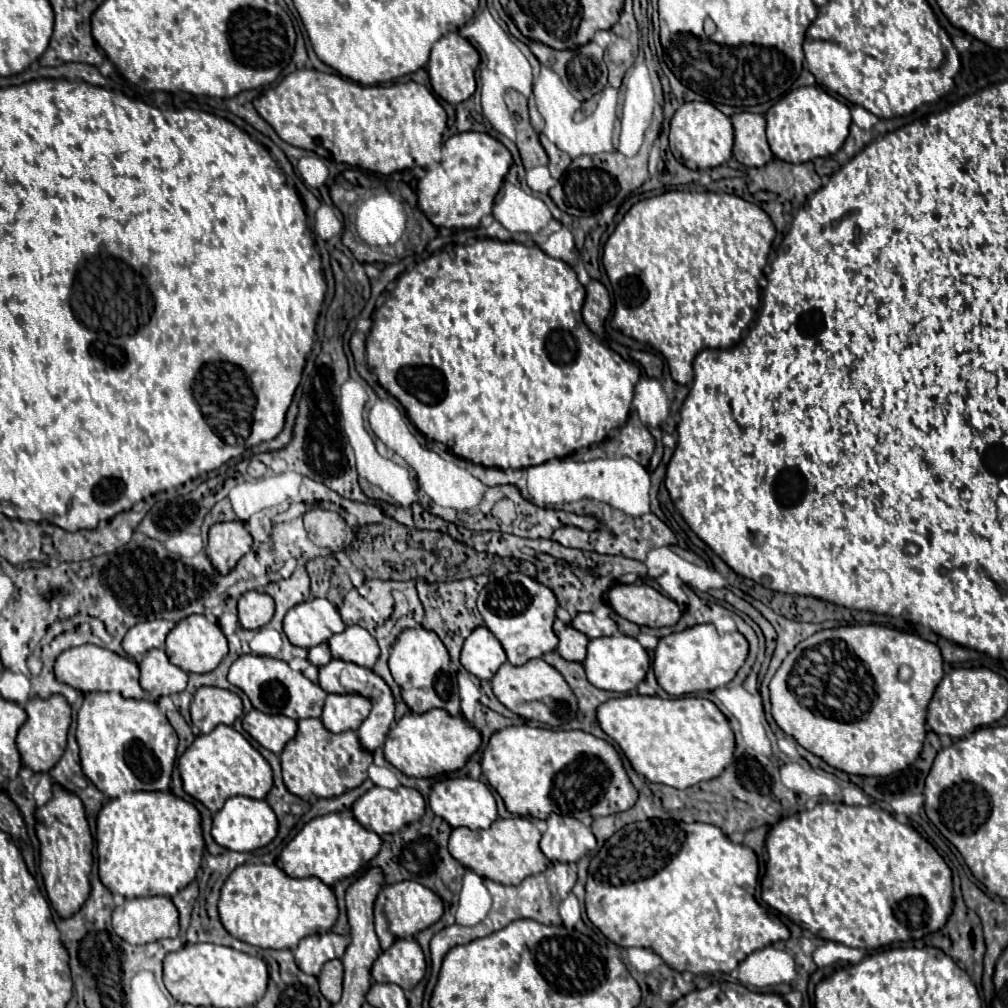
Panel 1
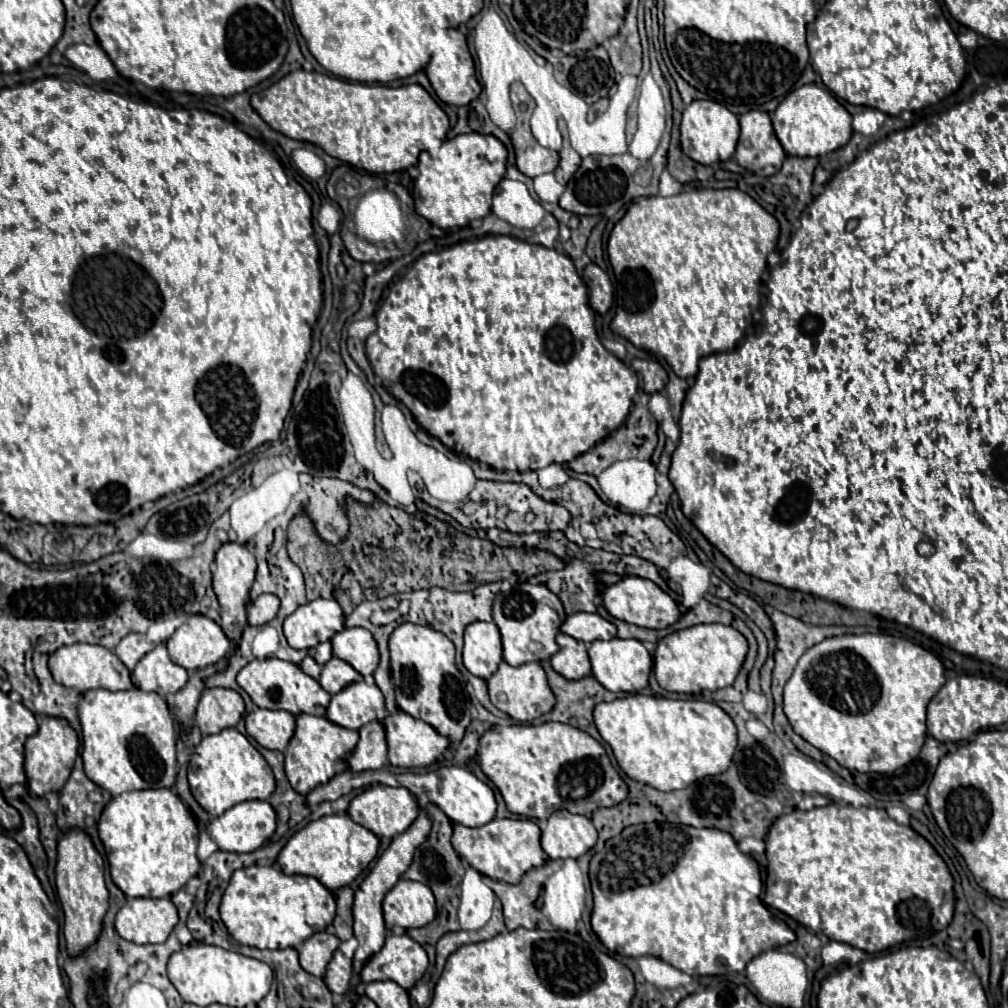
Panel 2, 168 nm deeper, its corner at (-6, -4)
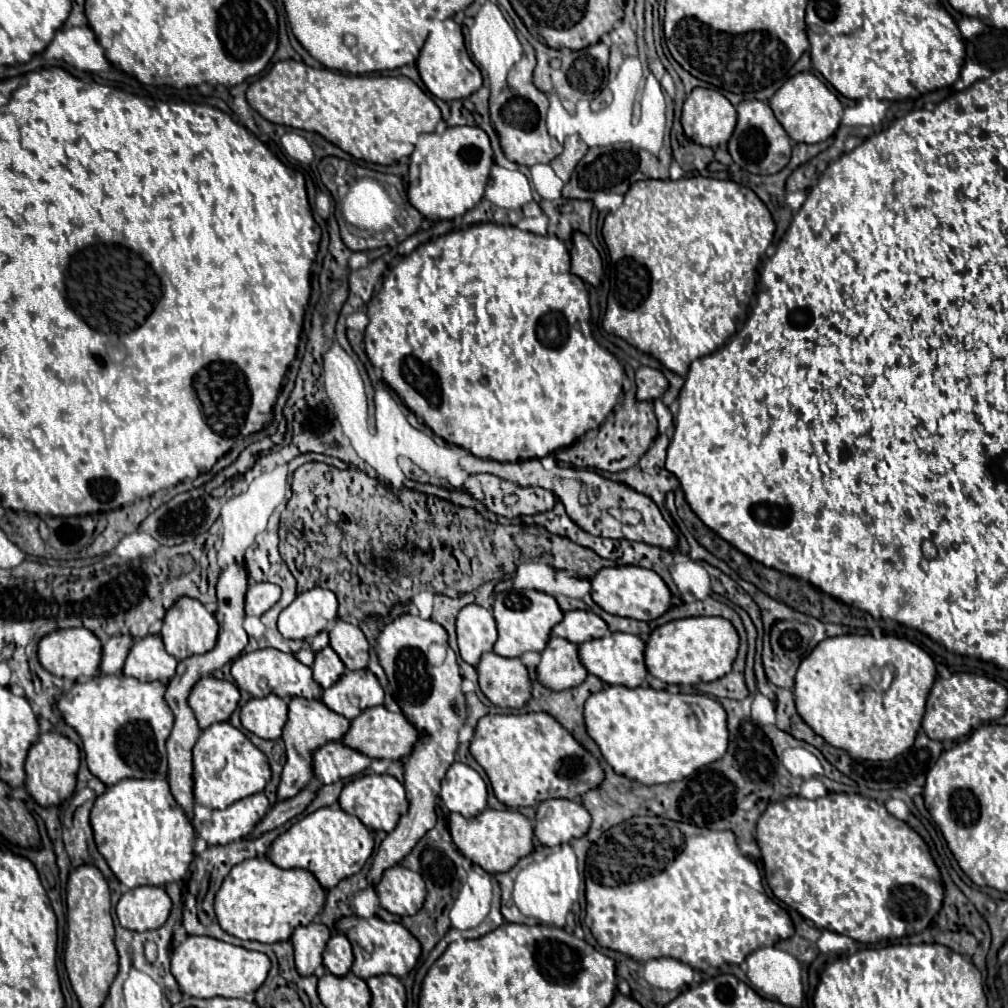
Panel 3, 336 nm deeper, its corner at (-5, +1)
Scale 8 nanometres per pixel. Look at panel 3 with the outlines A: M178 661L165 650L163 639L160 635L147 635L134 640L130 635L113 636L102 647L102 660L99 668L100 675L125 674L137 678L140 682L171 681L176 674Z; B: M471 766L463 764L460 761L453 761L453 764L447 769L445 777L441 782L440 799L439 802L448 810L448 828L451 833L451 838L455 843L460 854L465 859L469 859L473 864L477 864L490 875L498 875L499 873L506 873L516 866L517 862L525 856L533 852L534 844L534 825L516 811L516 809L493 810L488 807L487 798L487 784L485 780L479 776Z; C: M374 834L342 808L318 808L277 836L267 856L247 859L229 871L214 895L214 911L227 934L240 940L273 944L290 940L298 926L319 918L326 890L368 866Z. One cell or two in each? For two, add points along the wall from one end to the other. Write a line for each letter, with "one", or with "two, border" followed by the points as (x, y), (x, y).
A: two, border (134, 640), (125, 656), (121, 673)
B: two, border (488, 807), (473, 817), (466, 817), (458, 812), (449, 813)
C: two, border (266, 856), (276, 865), (283, 868), (300, 867), (307, 869), (325, 890)

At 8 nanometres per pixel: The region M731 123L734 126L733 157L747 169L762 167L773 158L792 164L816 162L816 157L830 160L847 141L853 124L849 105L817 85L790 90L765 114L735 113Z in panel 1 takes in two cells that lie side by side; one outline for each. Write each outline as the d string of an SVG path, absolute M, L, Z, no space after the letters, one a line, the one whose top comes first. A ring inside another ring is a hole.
M801 86L790 90L779 103L770 107L767 113L763 114L767 126L766 135L767 143L770 146L772 154L775 158L786 163L799 164L807 161L816 162L816 157L828 157L832 159L834 154L837 154L843 147L843 144L849 137L851 126L853 124L851 119L851 108L846 103L841 103L829 94L822 86Z
M740 112L731 117L734 126L733 157L747 169L759 168L775 158L767 143L763 114Z

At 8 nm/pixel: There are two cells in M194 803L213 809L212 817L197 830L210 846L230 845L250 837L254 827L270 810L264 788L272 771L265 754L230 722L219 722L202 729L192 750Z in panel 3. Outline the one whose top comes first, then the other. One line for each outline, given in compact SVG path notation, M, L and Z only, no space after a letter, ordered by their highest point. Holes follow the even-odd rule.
M230 722L202 729L192 750L194 803L212 809L225 809L243 798L264 792L272 771L265 754Z
M264 792L247 796L225 809L213 809L213 816L199 826L197 834L205 840L208 847L236 843L250 837L270 807Z

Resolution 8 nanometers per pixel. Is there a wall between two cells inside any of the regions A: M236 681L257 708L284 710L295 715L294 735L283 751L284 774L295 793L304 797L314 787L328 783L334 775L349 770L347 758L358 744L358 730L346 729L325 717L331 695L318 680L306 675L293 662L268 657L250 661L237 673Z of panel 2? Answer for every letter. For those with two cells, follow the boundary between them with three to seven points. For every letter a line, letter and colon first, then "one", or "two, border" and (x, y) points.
A: two, border (295, 716), (300, 712), (324, 716)

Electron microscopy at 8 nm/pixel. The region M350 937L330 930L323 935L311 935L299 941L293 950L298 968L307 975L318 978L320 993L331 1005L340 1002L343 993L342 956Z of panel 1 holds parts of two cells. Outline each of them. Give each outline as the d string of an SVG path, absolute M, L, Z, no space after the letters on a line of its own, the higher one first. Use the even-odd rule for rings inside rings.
M332 930L323 935L304 938L293 950L297 966L307 975L318 977L325 963L334 959L342 960L350 941L349 936L338 935Z
M334 959L325 963L317 977L320 993L331 1005L340 1002L343 993L343 965L341 960Z

